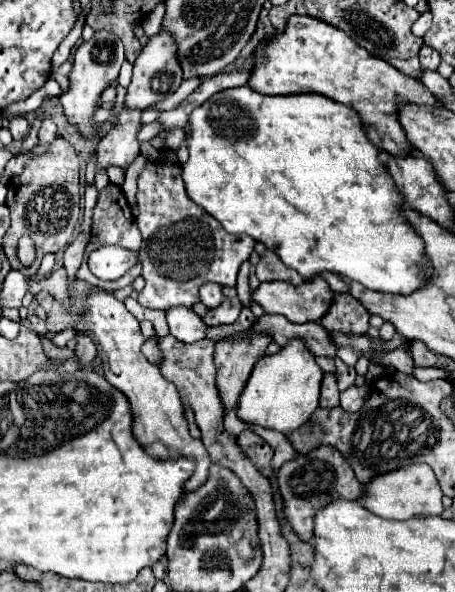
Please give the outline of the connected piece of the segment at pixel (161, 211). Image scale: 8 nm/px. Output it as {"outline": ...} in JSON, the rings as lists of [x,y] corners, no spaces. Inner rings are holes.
{"outline":[[[149,162],[145,170],[137,178],[137,216],[135,222],[143,234],[143,244],[139,254],[133,254],[133,250],[125,250],[119,246],[103,246],[99,250],[93,250],[89,254],[89,270],[101,278],[101,280],[115,280],[119,274],[115,274],[115,268],[121,268],[121,272],[127,272],[135,264],[141,264],[143,268],[143,278],[145,278],[145,288],[139,294],[139,304],[145,308],[173,308],[173,306],[187,306],[191,308],[197,300],[199,294],[197,290],[205,284],[215,280],[221,286],[235,286],[239,266],[251,256],[255,250],[255,240],[245,236],[239,238],[235,234],[225,232],[225,228],[219,226],[219,222],[207,214],[201,206],[197,206],[185,192],[185,184],[181,178],[181,166],[161,166],[157,162]]]}

